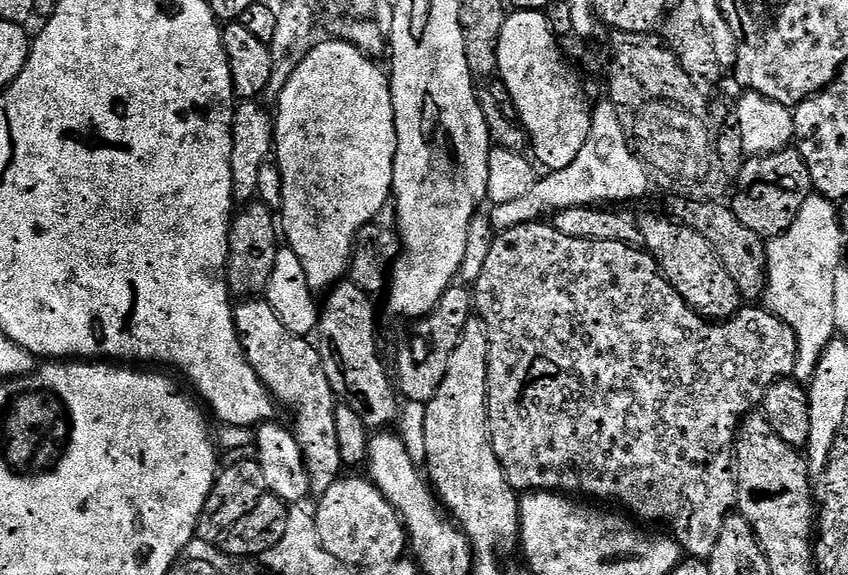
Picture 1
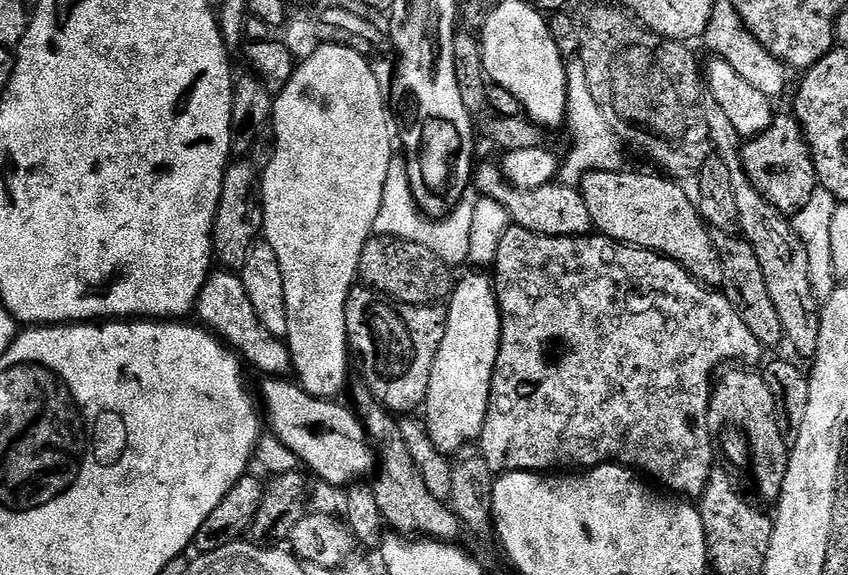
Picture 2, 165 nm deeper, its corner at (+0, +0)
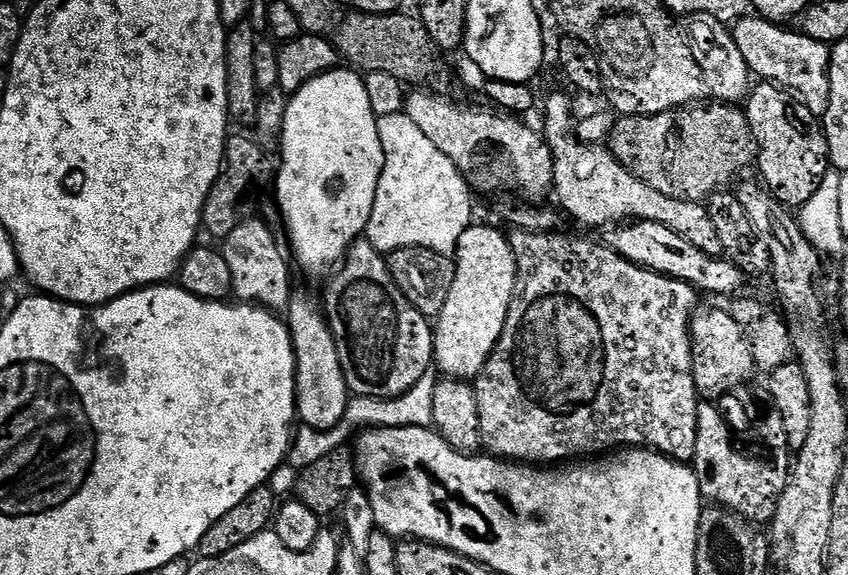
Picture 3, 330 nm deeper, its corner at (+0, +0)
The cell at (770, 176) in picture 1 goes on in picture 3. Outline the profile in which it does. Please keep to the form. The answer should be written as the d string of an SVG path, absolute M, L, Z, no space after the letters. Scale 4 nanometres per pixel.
M760 82L749 91L746 97L746 113L749 128L756 140L755 163L760 164L760 176L763 187L772 193L774 199L792 210L799 210L820 188L822 178L830 171L828 163L828 143L824 137L824 125L808 107L800 101L799 96L778 84Z

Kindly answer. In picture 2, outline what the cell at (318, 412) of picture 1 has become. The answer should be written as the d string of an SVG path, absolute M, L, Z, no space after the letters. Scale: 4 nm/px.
M228 270L213 271L202 286L202 294L196 299L194 312L205 320L201 321L219 339L225 341L233 352L243 357L249 365L252 363L258 371L265 372L263 374L265 377L280 378L293 371L291 350L281 337L266 330L258 314L254 314L254 305L246 295L246 286L242 286L239 275Z

